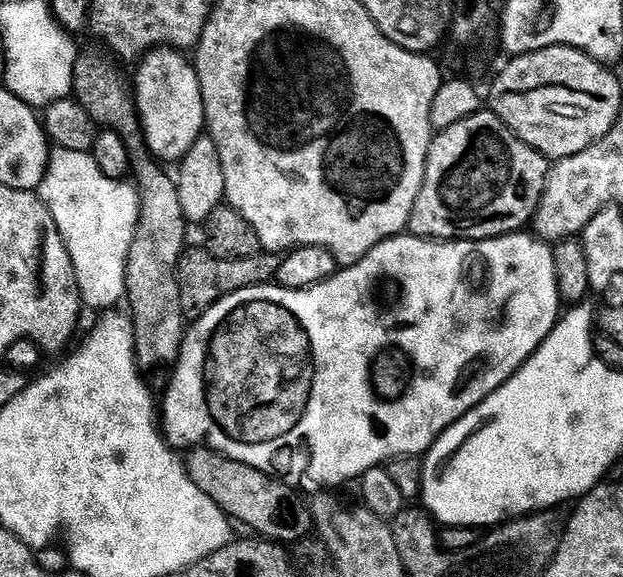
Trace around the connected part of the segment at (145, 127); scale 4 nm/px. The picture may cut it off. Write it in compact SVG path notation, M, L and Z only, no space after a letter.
M153 48L140 59L141 67L137 70L137 86L135 82L135 101L137 112L141 119L141 130L145 134L145 143L153 157L162 163L180 163L186 152L195 144L195 140L202 137L206 129L205 105L201 95L201 85L197 79L197 68L192 61L184 58L184 53L172 48Z

